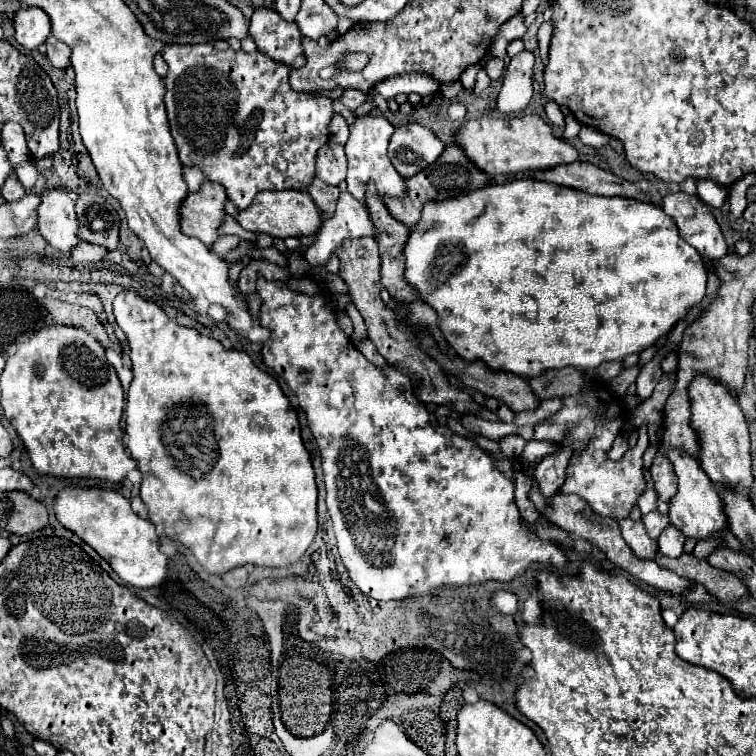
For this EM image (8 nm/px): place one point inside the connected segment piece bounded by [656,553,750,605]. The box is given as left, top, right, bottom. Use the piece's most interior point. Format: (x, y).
(723, 586)

